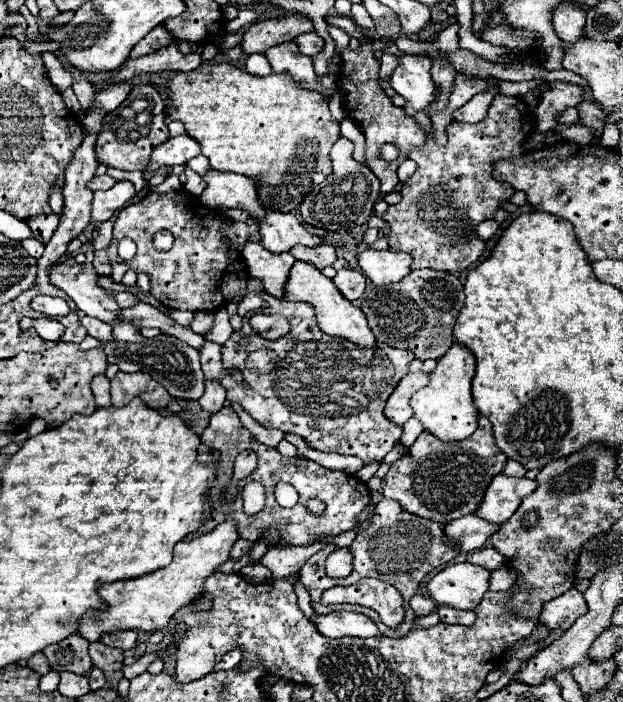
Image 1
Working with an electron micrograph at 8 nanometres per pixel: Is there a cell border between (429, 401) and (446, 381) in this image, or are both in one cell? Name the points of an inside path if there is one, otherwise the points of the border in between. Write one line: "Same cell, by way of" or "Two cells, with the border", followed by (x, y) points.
Same cell, by way of (445, 394)

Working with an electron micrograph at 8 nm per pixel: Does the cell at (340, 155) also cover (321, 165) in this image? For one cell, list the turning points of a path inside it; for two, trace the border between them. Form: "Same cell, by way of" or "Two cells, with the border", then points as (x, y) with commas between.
Two cells, with the border (297, 213), (305, 196), (308, 196), (309, 192), (313, 191), (313, 188), (324, 182), (331, 173), (330, 151), (342, 135)

